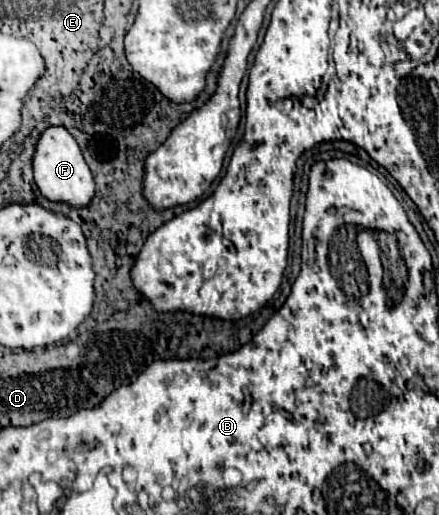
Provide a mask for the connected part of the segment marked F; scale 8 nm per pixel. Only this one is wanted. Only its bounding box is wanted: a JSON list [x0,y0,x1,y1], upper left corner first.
[32,126,94,210]

